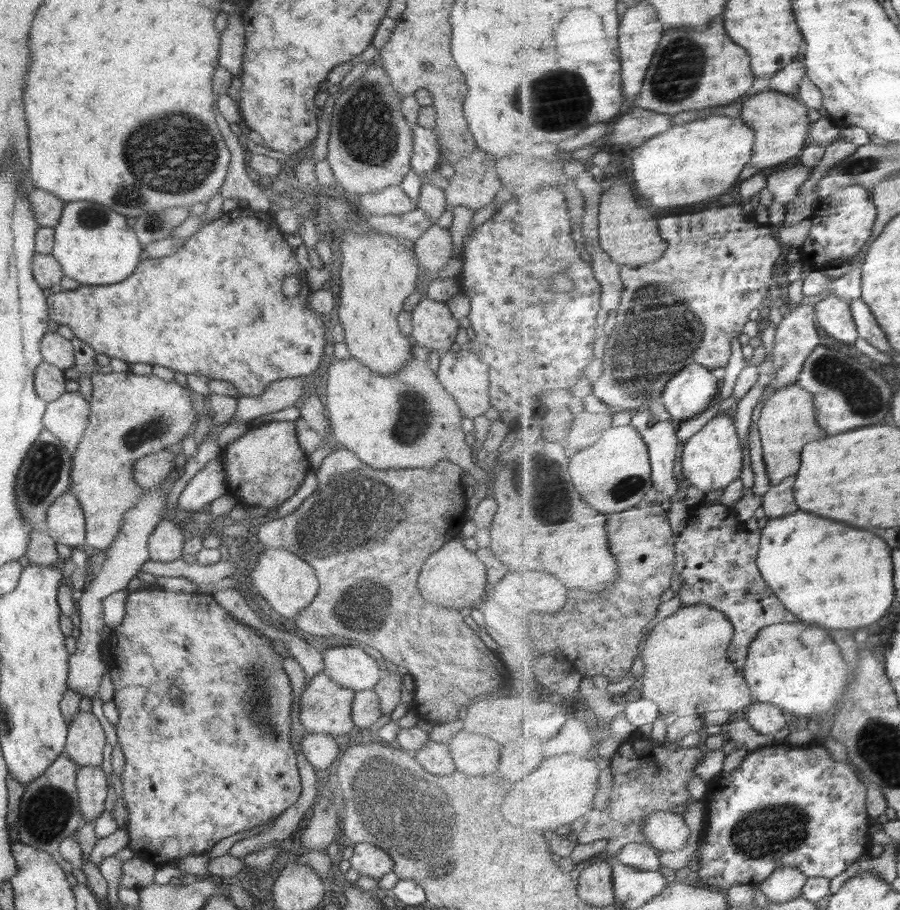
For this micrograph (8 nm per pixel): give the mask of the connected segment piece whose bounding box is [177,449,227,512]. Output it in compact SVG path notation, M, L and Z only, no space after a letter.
M224 449L220 454L207 462L186 484L177 499L177 509L187 512L200 512L206 504L227 493L226 472L224 472Z

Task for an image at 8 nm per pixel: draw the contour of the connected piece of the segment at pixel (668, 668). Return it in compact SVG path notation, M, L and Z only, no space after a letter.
M705 604L682 606L677 613L659 622L658 628L653 629L642 647L645 663L645 675L641 679L643 698L658 702L664 715L675 715L677 718L716 710L735 713L746 706L750 707L756 700L745 671L730 660L730 645L735 632L735 625L725 612Z

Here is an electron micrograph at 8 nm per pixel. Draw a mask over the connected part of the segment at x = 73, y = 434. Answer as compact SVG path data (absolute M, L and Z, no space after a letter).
M64 391L56 401L47 403L43 416L43 424L56 438L60 439L64 448L72 455L90 417L89 402L80 392Z

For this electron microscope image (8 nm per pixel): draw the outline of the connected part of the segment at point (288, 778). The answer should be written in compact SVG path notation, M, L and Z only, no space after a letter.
M164 588L136 590L126 597L125 610L123 622L112 629L109 635L106 664L114 683L113 701L119 714L116 734L125 758L121 783L124 788L122 796L128 810L127 832L130 840L127 847L136 857L161 866L184 856L205 854L222 838L266 825L300 798L302 786L298 758L290 744L292 687L282 667L282 656L276 652L278 649L270 638L264 632L256 632L256 628L246 626L232 617L214 600L212 594L198 593L196 590L193 593L171 592Z

